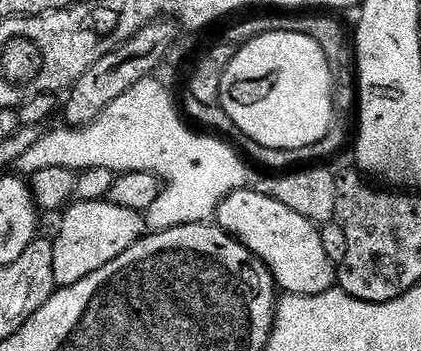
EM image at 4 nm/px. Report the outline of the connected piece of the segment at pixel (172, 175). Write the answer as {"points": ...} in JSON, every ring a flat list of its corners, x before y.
{"points":[[153,77,146,78,124,92,124,96,112,100,112,104,108,104,108,108,104,108,102,115,90,125,47,129,38,143,19,159,17,169,22,169,21,173,26,176,46,168,75,172,94,168,108,168,115,172,143,170,156,175,164,183,162,195,144,214,145,225,151,231,209,223,217,215,218,205,227,194,247,185,247,163,221,138,206,132,193,134,179,107,178,110,174,107,170,95,171,91]]}

